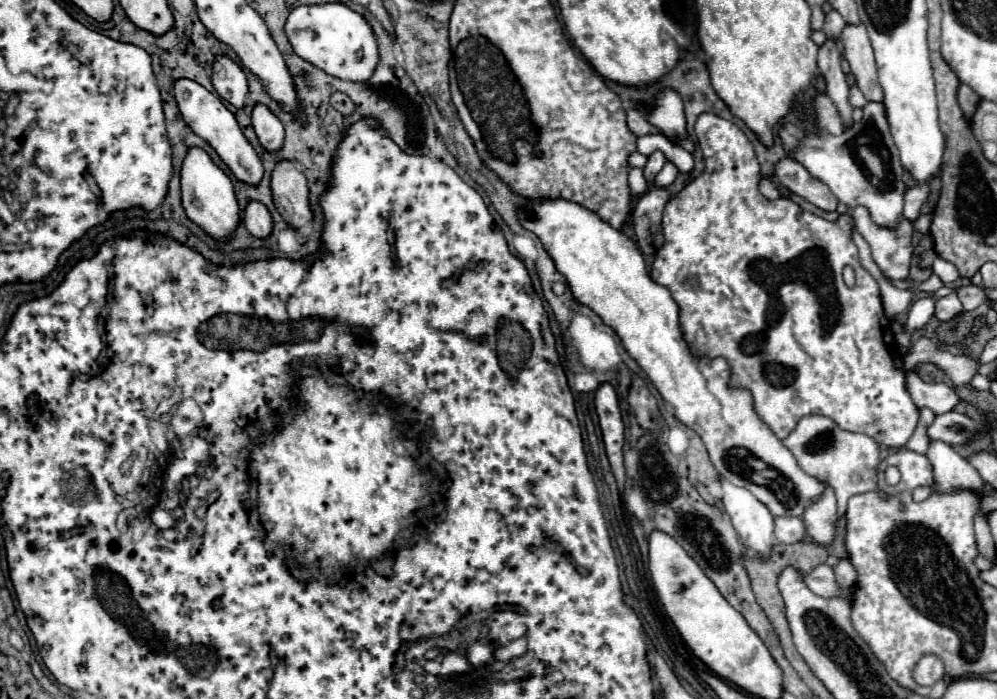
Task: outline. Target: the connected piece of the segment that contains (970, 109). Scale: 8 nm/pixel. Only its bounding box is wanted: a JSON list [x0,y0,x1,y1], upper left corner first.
[958,85,980,119]

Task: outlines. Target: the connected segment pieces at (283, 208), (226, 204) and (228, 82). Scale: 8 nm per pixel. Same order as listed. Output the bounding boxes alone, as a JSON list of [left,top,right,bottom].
[[270,161,312,229],[180,147,238,239],[212,53,248,107]]

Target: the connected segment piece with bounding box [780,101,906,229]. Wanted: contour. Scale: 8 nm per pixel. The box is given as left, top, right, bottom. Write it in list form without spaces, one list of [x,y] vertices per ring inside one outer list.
[[[868,101],[862,111],[862,121],[854,123],[852,129],[840,137],[804,135],[796,125],[784,125],[780,129],[780,139],[784,143],[784,149],[794,155],[794,159],[800,161],[810,175],[824,181],[838,197],[838,201],[850,209],[862,205],[868,209],[876,225],[896,229],[904,221],[904,167],[888,129],[884,105],[878,101]]]

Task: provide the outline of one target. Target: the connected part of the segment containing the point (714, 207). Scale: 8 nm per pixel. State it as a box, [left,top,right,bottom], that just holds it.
[652,113,920,449]

